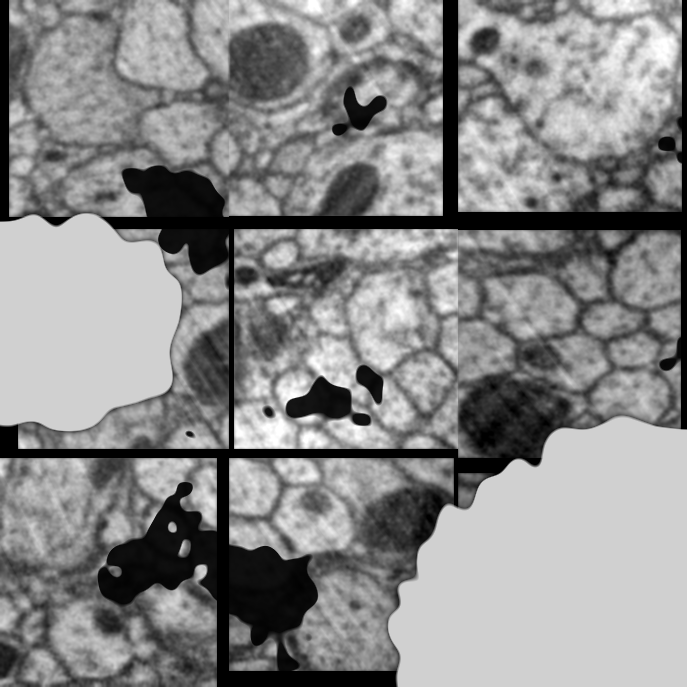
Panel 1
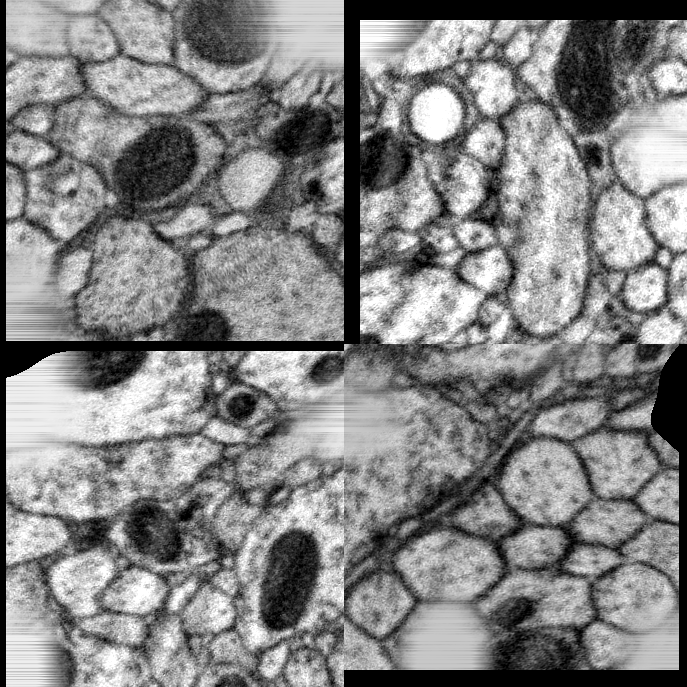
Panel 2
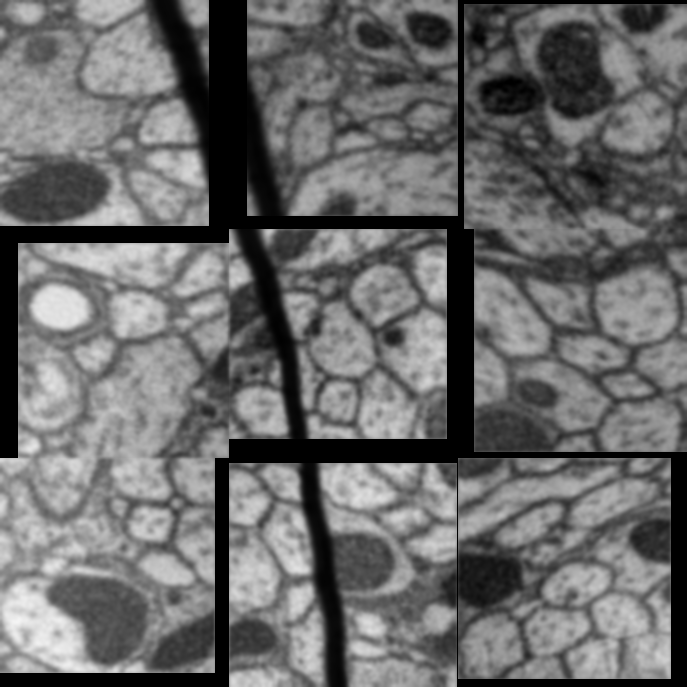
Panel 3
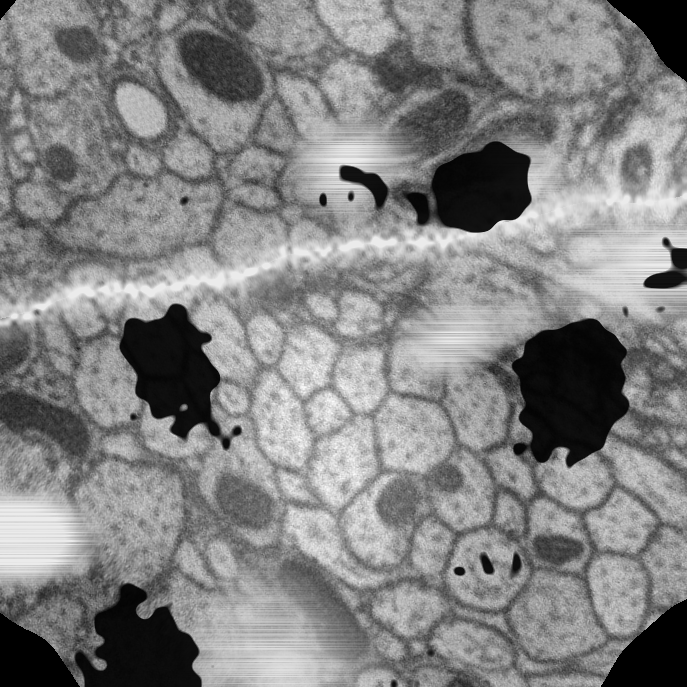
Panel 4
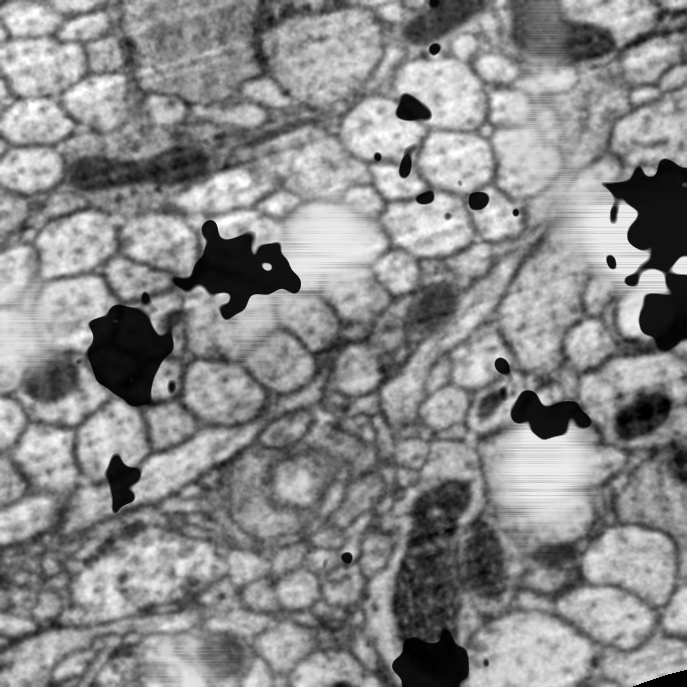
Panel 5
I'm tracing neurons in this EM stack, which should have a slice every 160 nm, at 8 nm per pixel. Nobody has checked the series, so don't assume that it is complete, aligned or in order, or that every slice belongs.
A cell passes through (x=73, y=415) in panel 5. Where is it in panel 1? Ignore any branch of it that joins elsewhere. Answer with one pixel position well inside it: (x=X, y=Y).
(x=674, y=322)

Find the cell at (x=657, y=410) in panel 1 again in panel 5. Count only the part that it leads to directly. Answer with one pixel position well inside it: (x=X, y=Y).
(x=79, y=314)

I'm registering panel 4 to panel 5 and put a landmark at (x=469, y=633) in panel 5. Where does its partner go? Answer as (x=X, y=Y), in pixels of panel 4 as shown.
(x=517, y=87)

